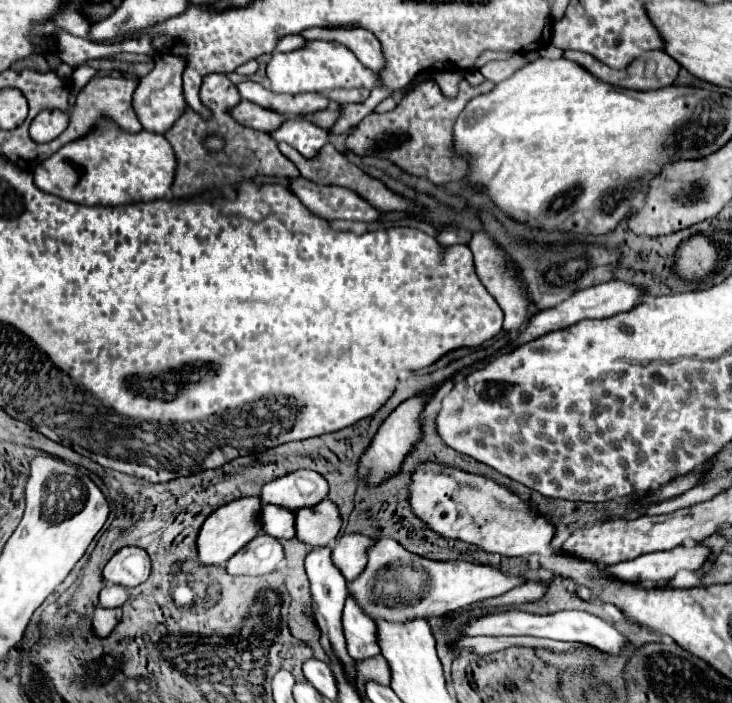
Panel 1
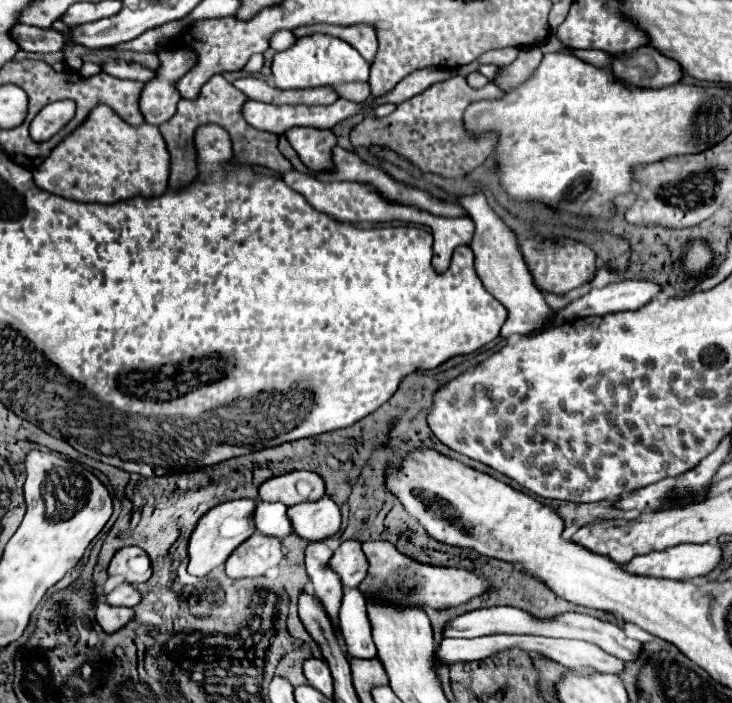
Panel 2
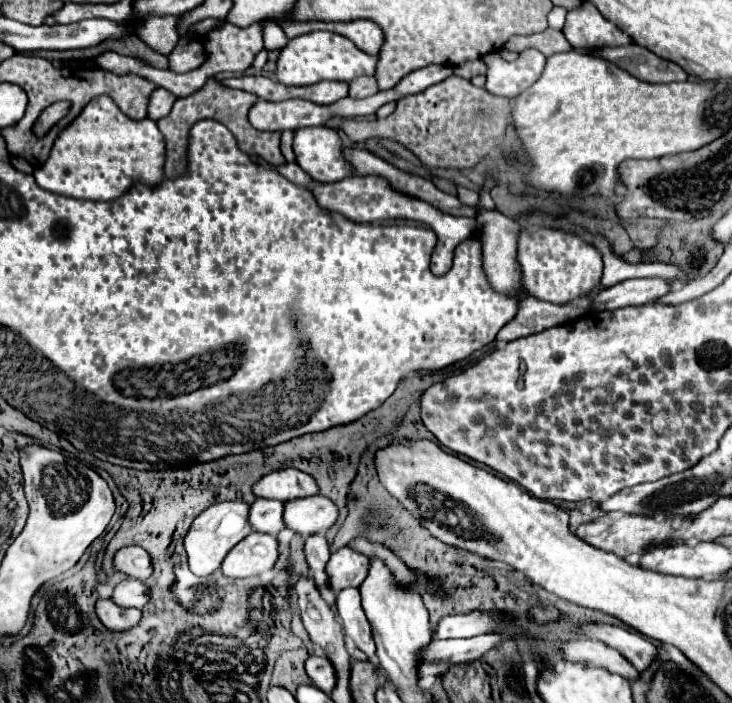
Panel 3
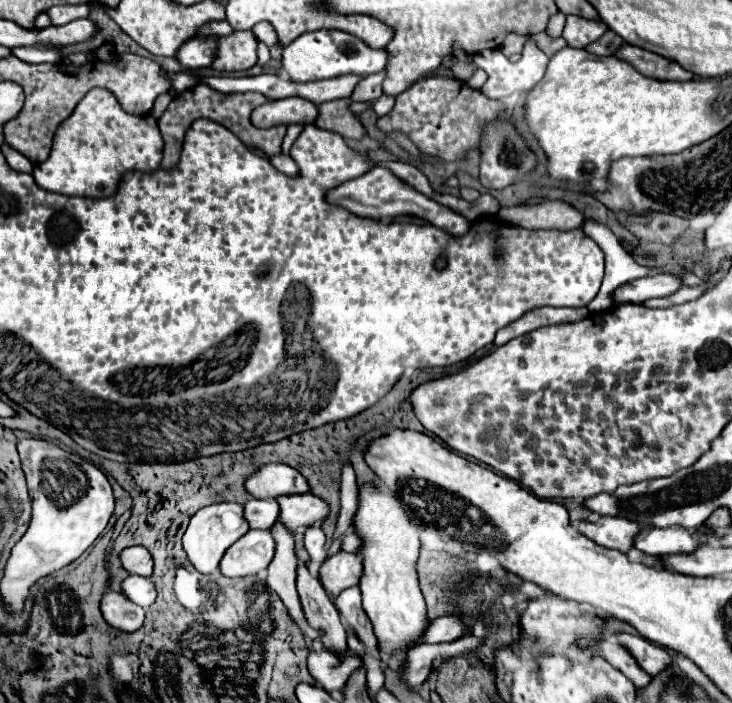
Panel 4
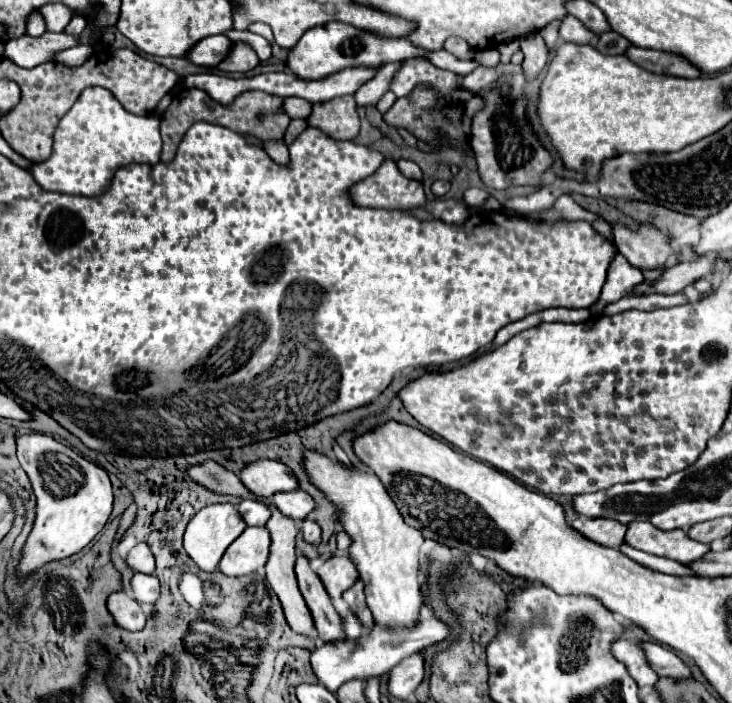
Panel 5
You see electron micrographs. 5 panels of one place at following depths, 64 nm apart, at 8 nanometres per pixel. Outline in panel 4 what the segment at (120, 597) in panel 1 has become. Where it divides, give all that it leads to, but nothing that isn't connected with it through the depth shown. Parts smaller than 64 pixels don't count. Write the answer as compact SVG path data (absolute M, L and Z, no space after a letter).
M128 576L122 584L122 592L132 598L132 602L136 602L138 606L142 606L144 610L150 608L156 600L156 588L152 584L150 578L144 578L144 576Z

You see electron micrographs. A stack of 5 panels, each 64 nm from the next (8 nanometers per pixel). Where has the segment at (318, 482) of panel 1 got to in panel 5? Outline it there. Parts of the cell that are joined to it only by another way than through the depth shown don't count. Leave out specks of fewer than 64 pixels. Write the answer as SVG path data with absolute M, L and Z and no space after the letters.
M254 460L240 470L242 484L256 496L272 498L274 492L296 490L298 482L292 476L292 470L276 460Z

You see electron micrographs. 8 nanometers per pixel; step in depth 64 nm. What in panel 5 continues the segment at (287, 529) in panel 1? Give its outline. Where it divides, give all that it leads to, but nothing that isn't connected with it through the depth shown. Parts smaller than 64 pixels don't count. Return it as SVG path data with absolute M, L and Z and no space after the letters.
M242 500L238 504L238 514L248 526L264 526L268 522L268 508L258 500Z

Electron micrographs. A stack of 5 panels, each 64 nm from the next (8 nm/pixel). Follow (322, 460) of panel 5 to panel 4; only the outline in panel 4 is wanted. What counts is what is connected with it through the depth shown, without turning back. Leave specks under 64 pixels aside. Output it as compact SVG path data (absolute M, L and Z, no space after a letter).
M372 482L358 486L358 510L352 518L352 528L362 538L362 546L358 548L364 568L360 578L362 604L374 624L376 638L382 646L382 662L398 672L406 660L408 644L412 644L416 636L422 636L428 622L426 604L418 588L416 572L420 530L408 522L408 516L404 508L400 508L400 502Z

